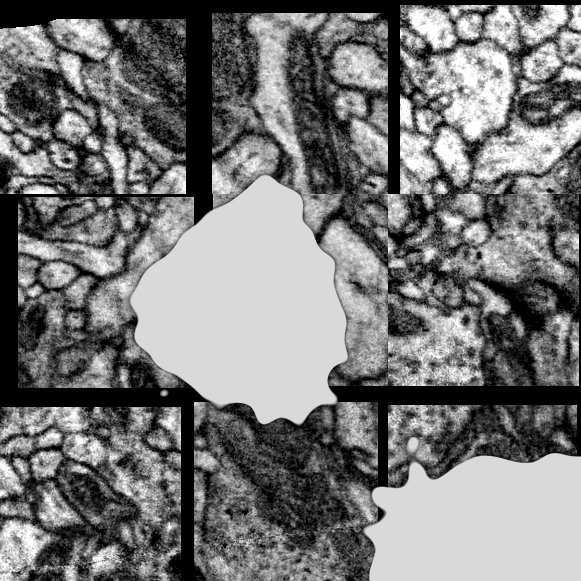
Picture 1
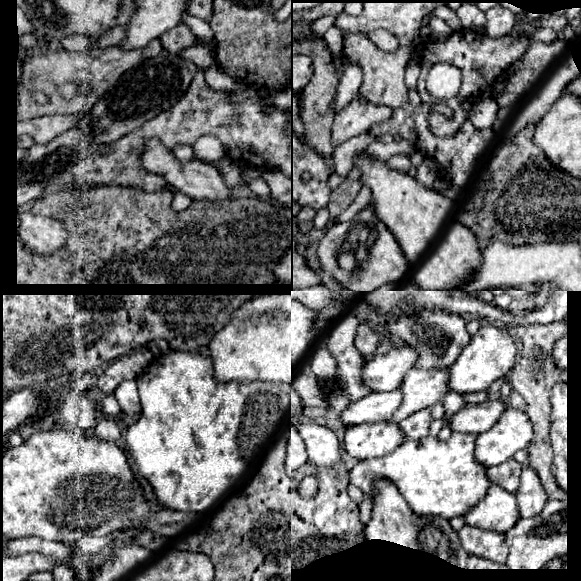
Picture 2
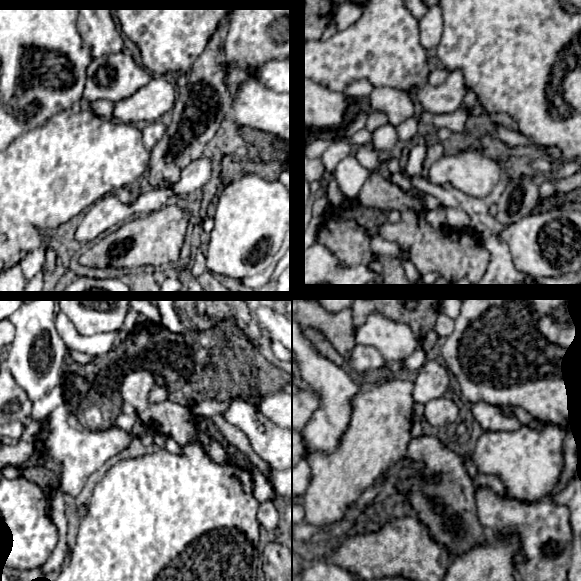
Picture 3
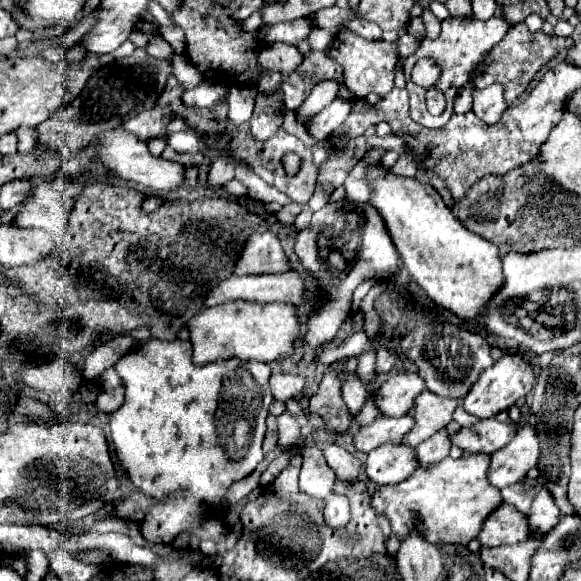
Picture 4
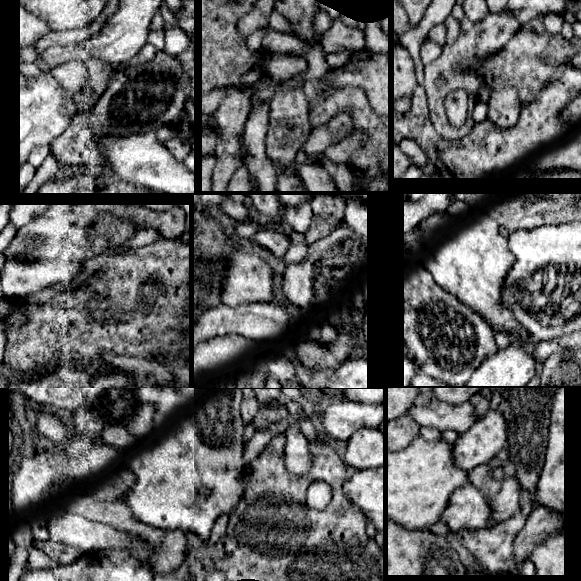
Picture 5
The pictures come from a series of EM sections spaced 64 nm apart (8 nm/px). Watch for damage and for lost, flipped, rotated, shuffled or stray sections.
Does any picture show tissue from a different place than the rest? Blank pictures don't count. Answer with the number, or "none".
3

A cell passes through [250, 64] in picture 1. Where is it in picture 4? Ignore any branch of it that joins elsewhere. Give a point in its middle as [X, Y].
[521, 216]

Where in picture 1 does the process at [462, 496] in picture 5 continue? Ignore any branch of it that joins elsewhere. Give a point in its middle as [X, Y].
[502, 24]

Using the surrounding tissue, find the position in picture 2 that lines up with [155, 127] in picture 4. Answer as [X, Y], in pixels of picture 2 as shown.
[181, 129]

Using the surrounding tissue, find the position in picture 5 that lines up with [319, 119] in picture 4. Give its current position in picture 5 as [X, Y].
[343, 140]

